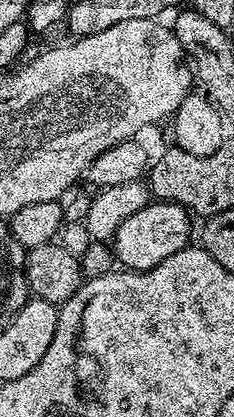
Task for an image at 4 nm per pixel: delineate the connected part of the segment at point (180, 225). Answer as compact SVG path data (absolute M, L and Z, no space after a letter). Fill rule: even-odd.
M149 201L142 209L138 209L138 213L134 213L134 217L126 217L126 221L118 225L114 236L115 262L121 268L134 271L154 269L154 265L166 261L166 257L174 257L174 253L189 246L192 222L193 216L182 205Z

